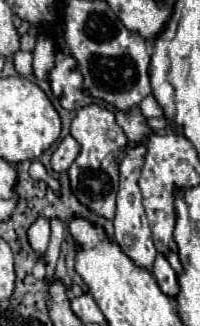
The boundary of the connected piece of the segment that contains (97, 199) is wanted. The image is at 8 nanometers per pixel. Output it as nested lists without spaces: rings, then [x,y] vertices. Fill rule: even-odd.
[[[86,105],[72,119],[72,137],[80,143],[80,155],[68,169],[72,193],[98,215],[112,219],[116,211],[116,193],[118,193],[118,167],[124,159],[126,135],[116,125],[114,115],[102,105]]]

